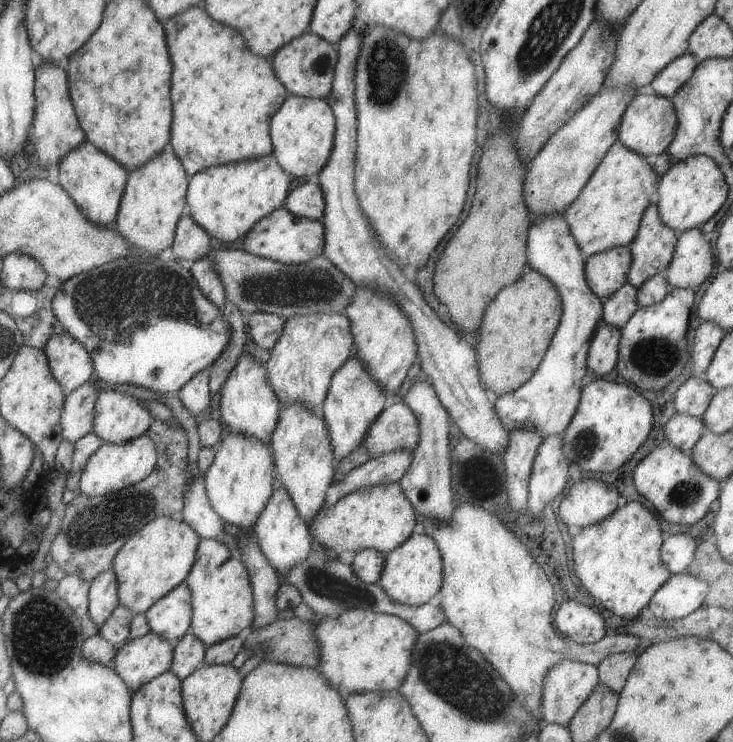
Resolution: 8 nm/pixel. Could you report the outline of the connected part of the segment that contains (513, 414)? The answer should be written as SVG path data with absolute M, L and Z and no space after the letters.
M562 213L531 220L526 239L526 260L532 270L545 276L552 286L555 286L561 300L561 317L558 328L549 342L549 347L545 350L539 366L531 374L531 378L519 386L519 389L492 398L492 403L501 426L508 432L517 430L517 428L533 428L541 434L542 438L545 438L553 434L561 435L575 415L582 390L581 380L587 374L586 359L589 344L601 324L601 302L585 282L584 259L569 232Z

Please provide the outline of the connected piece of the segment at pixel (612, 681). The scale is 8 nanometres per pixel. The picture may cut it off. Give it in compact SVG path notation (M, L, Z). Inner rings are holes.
M623 652L614 653L603 658L596 665L599 684L607 686L607 690L619 694L627 681L631 668L635 665L637 653Z

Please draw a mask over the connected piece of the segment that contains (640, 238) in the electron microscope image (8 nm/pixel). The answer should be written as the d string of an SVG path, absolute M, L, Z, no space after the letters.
M649 204L643 210L635 238L626 247L631 254L626 283L637 289L667 268L675 249L676 236L674 230L659 220L657 206Z

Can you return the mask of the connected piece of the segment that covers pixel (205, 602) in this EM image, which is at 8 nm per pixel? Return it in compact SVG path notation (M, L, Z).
M200 539L189 575L181 582L191 592L191 632L207 646L222 642L251 627L253 598L245 566L231 556L225 544Z

